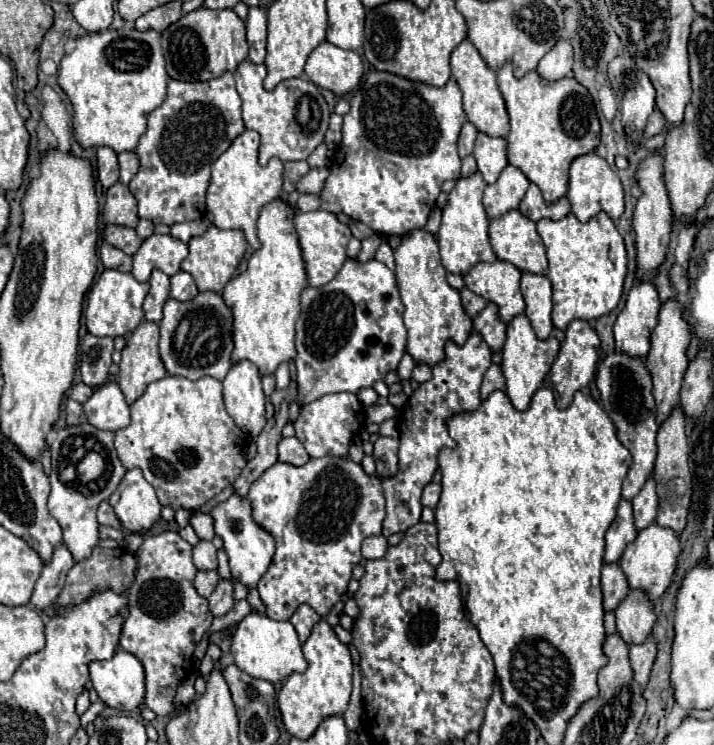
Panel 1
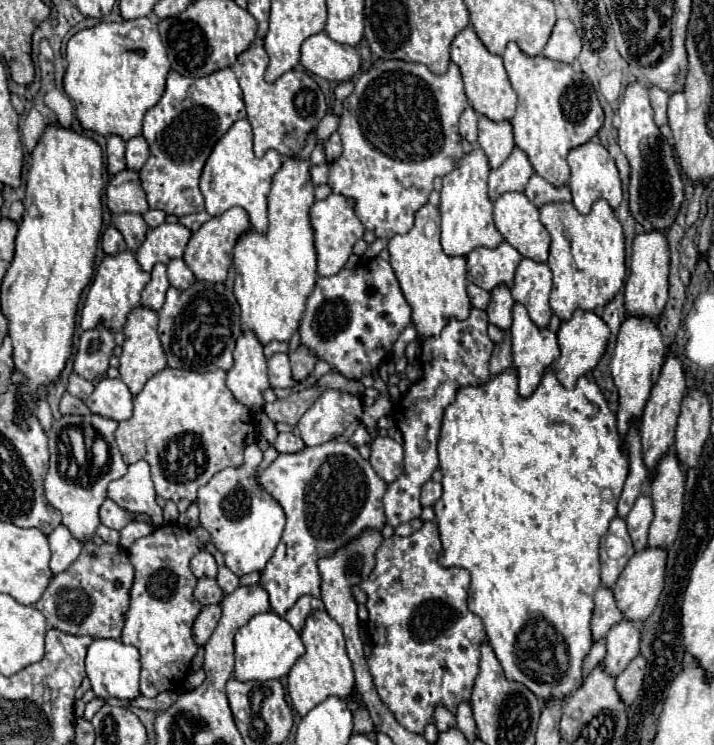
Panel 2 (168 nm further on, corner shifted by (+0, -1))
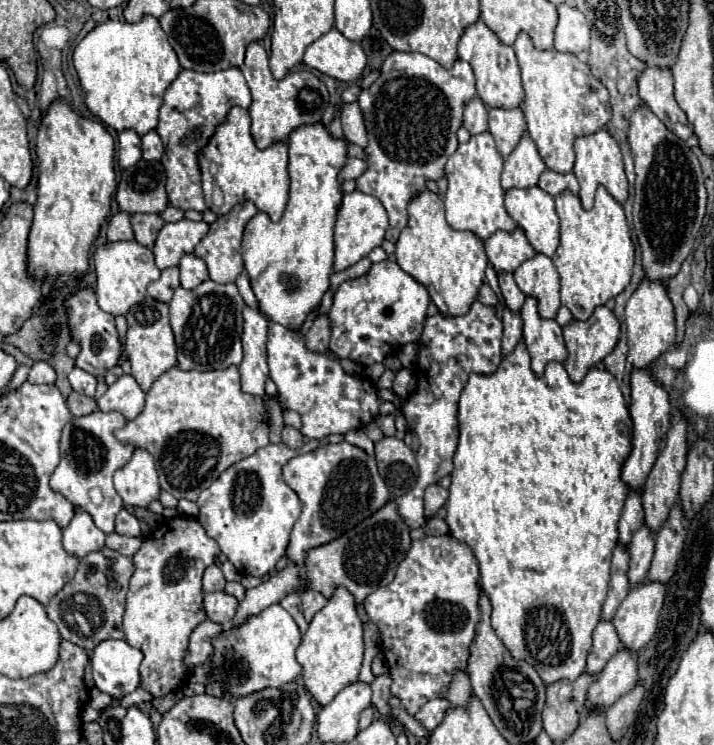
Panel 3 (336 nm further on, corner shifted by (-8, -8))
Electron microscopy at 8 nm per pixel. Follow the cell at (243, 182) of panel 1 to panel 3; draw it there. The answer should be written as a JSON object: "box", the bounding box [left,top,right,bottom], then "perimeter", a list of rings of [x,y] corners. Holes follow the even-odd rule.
{"box":[199,106,289,220],"perimeter":[[[233,106],[225,118],[215,128],[215,134],[211,140],[199,150],[199,170],[201,170],[201,184],[205,192],[207,208],[211,208],[217,216],[227,214],[235,204],[243,200],[251,200],[259,210],[267,212],[271,220],[279,220],[287,198],[289,198],[289,174],[287,174],[287,144],[285,142],[273,142],[269,148],[259,150],[251,136],[251,120],[249,112],[241,106]],[[213,184],[217,184],[223,192],[223,206],[215,206],[213,196]]]}

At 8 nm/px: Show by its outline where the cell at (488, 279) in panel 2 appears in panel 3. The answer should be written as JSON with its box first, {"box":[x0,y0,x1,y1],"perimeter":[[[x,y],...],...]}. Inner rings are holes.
{"box":[485,228,537,272],"perimeter":[[[515,228],[513,232],[495,232],[485,240],[485,252],[495,270],[507,272],[515,272],[521,262],[537,254],[521,228]]]}

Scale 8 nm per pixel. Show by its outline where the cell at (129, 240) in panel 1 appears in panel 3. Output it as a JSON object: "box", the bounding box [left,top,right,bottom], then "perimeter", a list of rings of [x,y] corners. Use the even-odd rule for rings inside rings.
{"box":[131,214,163,248],"perimeter":[[[133,214],[131,216],[131,224],[133,224],[133,232],[135,232],[135,240],[143,246],[153,248],[155,238],[159,234],[159,230],[163,228],[163,218],[159,214]]]}

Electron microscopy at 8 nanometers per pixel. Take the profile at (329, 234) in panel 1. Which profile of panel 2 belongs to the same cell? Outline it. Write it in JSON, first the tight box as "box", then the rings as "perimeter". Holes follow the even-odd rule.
{"box":[309,193,365,277],"perimeter":[[[331,193],[327,199],[313,203],[313,207],[309,211],[309,217],[311,217],[313,235],[315,235],[317,273],[319,273],[319,277],[337,275],[345,267],[347,259],[351,257],[351,249],[353,249],[355,241],[361,239],[363,231],[365,231],[365,227],[361,225],[361,221],[353,213],[353,201],[345,199],[343,195]]]}

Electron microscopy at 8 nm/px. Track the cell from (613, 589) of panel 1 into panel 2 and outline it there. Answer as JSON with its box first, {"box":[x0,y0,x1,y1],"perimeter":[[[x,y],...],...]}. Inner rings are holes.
{"box":[591,587,623,641],"perimeter":[[[599,587],[595,593],[595,611],[593,611],[593,623],[591,623],[593,641],[605,637],[607,631],[621,619],[623,617],[621,617],[621,611],[617,609],[613,591],[609,587]]]}

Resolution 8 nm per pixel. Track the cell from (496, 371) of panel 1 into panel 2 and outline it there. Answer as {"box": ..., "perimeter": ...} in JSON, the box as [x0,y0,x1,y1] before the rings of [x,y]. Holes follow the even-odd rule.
{"box":[491,333,513,375],"perimeter":[[[505,333],[505,339],[503,343],[495,345],[495,351],[493,351],[493,357],[491,357],[491,375],[499,375],[507,369],[511,369],[513,365],[513,359],[511,359],[511,339],[509,339],[509,333]]]}

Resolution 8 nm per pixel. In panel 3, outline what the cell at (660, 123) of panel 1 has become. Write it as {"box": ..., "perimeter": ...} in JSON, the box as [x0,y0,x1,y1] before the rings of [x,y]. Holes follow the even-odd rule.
{"box":[639,66,693,140],"perimeter":[[[649,66],[639,76],[639,96],[643,104],[681,140],[687,140],[693,132],[685,112],[681,112],[673,96],[673,74],[671,68]]]}

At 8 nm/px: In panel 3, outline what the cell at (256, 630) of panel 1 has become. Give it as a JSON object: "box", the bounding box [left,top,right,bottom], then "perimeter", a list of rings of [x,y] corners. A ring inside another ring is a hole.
{"box":[189,604,301,698],"perimeter":[[[273,604],[259,614],[247,616],[247,620],[241,626],[231,626],[229,630],[223,630],[219,636],[215,636],[213,638],[213,654],[211,654],[209,662],[191,670],[189,680],[207,684],[209,678],[215,678],[217,684],[221,686],[221,690],[229,692],[235,698],[259,692],[267,686],[269,688],[279,688],[279,686],[295,680],[301,674],[301,664],[295,660],[295,650],[297,650],[299,644],[301,644],[301,634],[299,634],[299,628],[297,628],[295,620],[289,616],[289,612],[285,608],[281,608],[281,604]]]}

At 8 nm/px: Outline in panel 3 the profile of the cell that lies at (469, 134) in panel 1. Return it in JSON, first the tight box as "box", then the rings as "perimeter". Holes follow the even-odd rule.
{"box":[463,96,487,134],"perimeter":[[[473,96],[473,98],[467,102],[463,126],[465,126],[471,134],[481,134],[481,132],[487,130],[487,106],[483,104],[483,100],[481,100],[479,96]]]}

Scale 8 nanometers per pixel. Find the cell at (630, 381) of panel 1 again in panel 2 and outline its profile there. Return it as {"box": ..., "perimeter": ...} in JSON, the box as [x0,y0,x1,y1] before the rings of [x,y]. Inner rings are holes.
{"box":[617,429,649,517],"perimeter":[[[633,429],[633,433],[629,433],[627,449],[629,449],[629,477],[627,477],[625,487],[623,487],[623,493],[619,497],[619,509],[617,509],[617,515],[619,517],[627,517],[627,513],[631,511],[631,507],[635,503],[635,499],[641,493],[641,487],[643,487],[645,479],[649,477],[649,469],[643,463],[639,429]]]}

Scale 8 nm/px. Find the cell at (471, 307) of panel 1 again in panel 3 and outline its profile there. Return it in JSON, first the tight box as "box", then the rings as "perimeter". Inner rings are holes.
{"box":[477,282,497,306],"perimeter":[[[485,282],[483,286],[481,286],[481,290],[479,290],[479,294],[477,294],[477,300],[481,302],[481,304],[485,304],[485,306],[495,306],[497,304],[497,294],[489,288],[489,284]]]}

